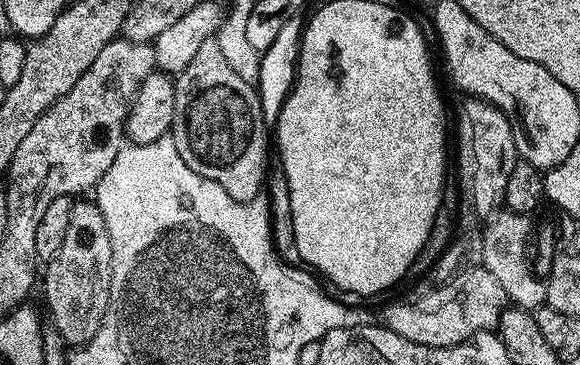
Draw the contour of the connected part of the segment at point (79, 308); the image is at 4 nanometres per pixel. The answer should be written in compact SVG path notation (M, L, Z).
M73 200L62 247L58 247L58 255L47 262L45 269L48 270L42 273L42 289L44 285L44 301L52 316L51 328L59 333L65 346L88 344L94 335L98 335L98 327L106 315L112 274L110 235L106 231L106 219L102 219L102 211L95 200Z

